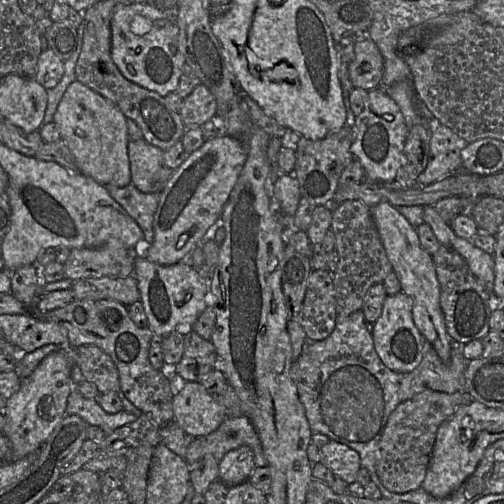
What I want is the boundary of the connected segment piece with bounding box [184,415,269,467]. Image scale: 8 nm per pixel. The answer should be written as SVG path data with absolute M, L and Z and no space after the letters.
M246 415L227 417L213 433L191 438L184 459L189 466L202 460L205 455L212 454L220 462L229 451L244 445L252 449L256 467L269 465L257 430Z

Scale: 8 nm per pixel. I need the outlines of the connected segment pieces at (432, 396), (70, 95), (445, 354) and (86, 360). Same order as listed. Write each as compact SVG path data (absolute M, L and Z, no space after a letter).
M425 390L400 403L390 414L376 453L376 472L382 484L391 492L405 494L422 487L440 425L459 408L471 404L473 397L467 392L452 394Z
M75 80L63 94L53 122L59 129L60 139L75 157L80 172L104 186L131 184L127 118L114 103Z
M382 201L371 207L372 216L386 250L387 257L397 275L403 293L413 299L412 317L423 337L431 343L439 358L448 363L452 352L452 337L448 334L440 306L440 284L434 261L421 245L416 228L397 207Z
M92 345L73 347L72 359L85 381L93 383L100 393L121 392L118 369L101 348Z

